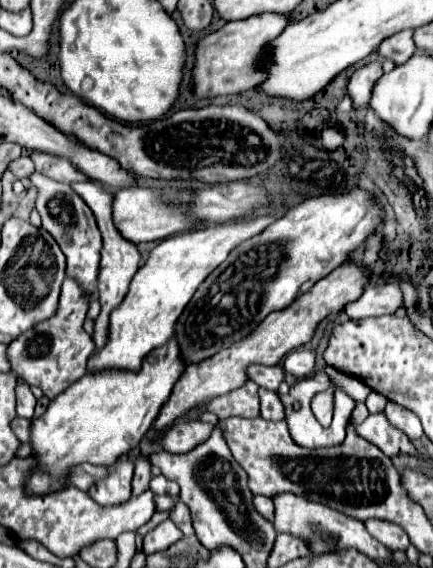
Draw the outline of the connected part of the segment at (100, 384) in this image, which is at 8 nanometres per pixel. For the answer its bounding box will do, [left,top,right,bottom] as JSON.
[27,336,187,494]

